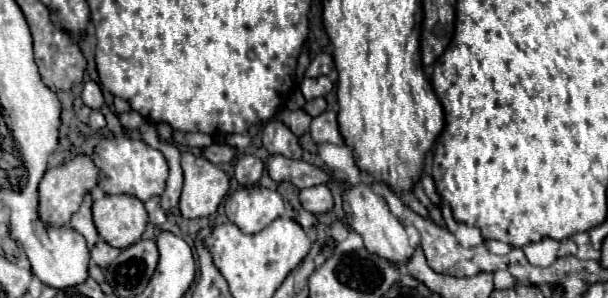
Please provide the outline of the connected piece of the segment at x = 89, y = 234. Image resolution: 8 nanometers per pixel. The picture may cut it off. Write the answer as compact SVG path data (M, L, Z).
M92 194L84 196L84 202L80 204L80 210L72 216L70 226L86 238L88 248L92 248L100 240L100 236L96 232L96 226L92 222Z

